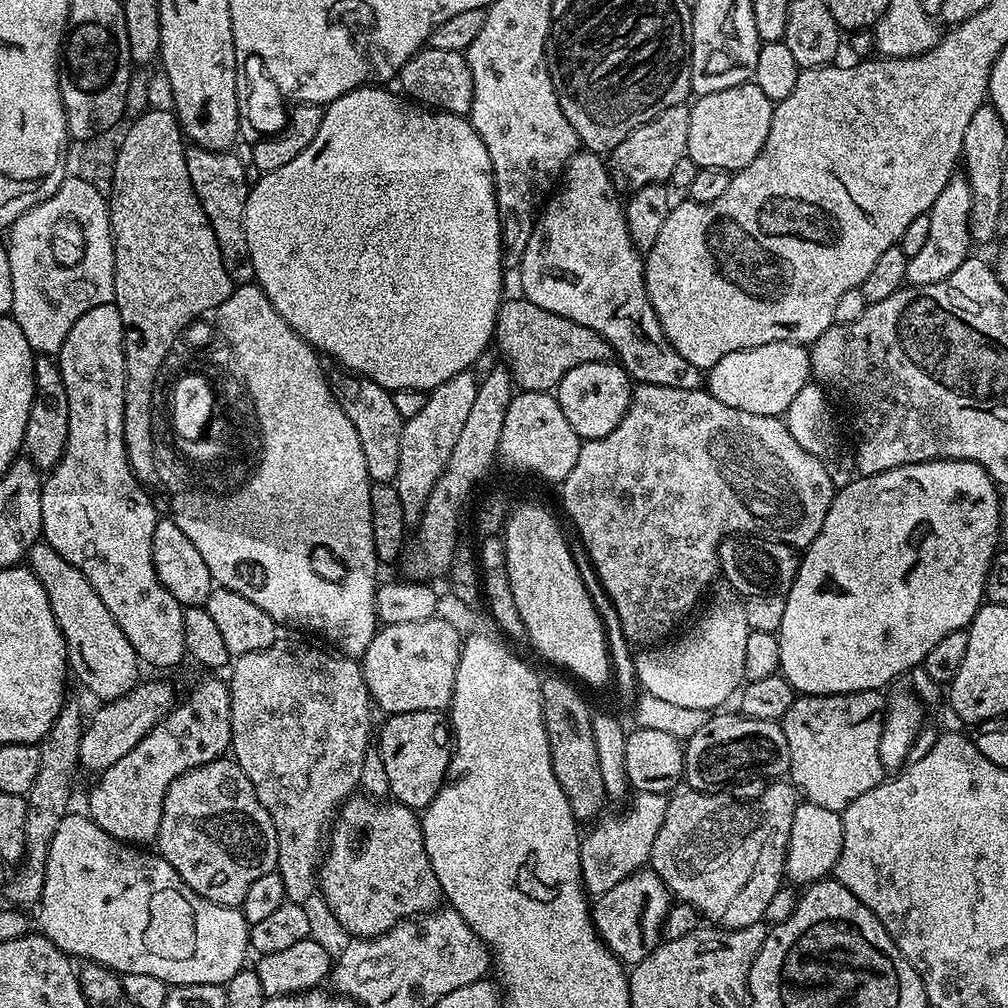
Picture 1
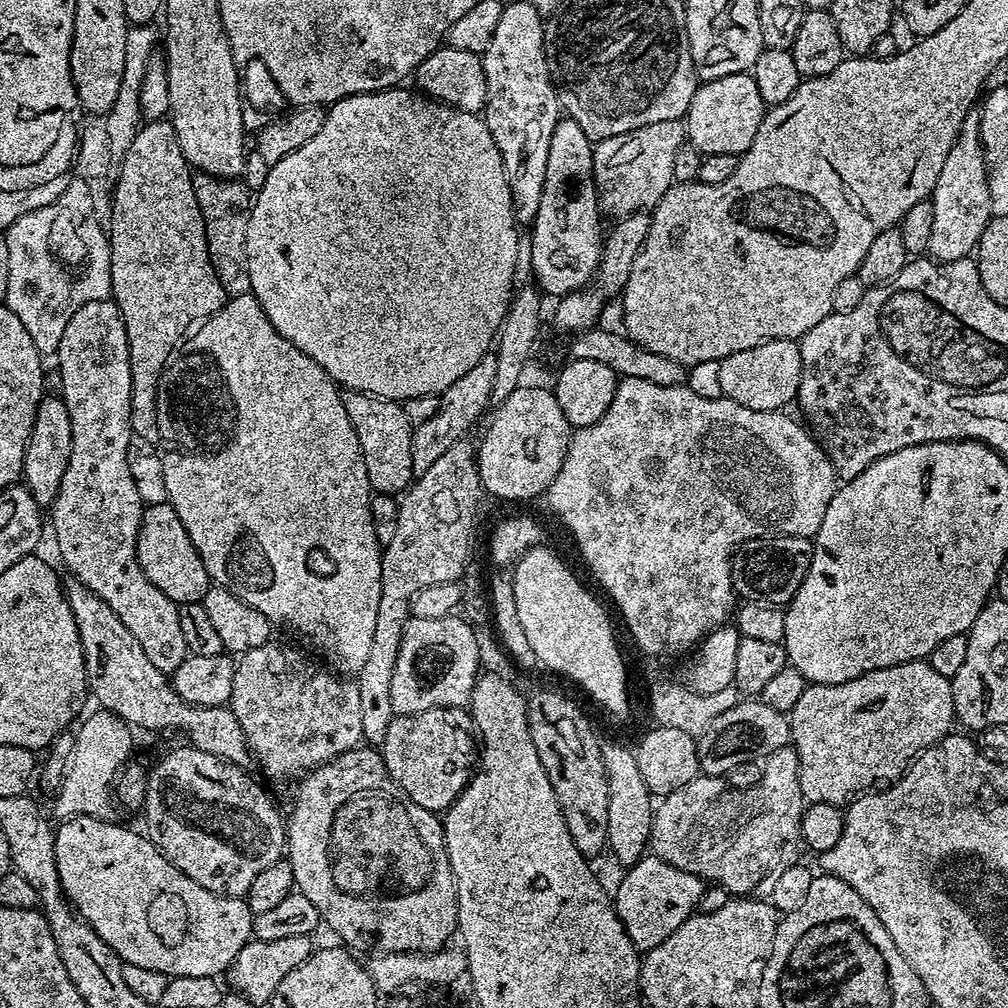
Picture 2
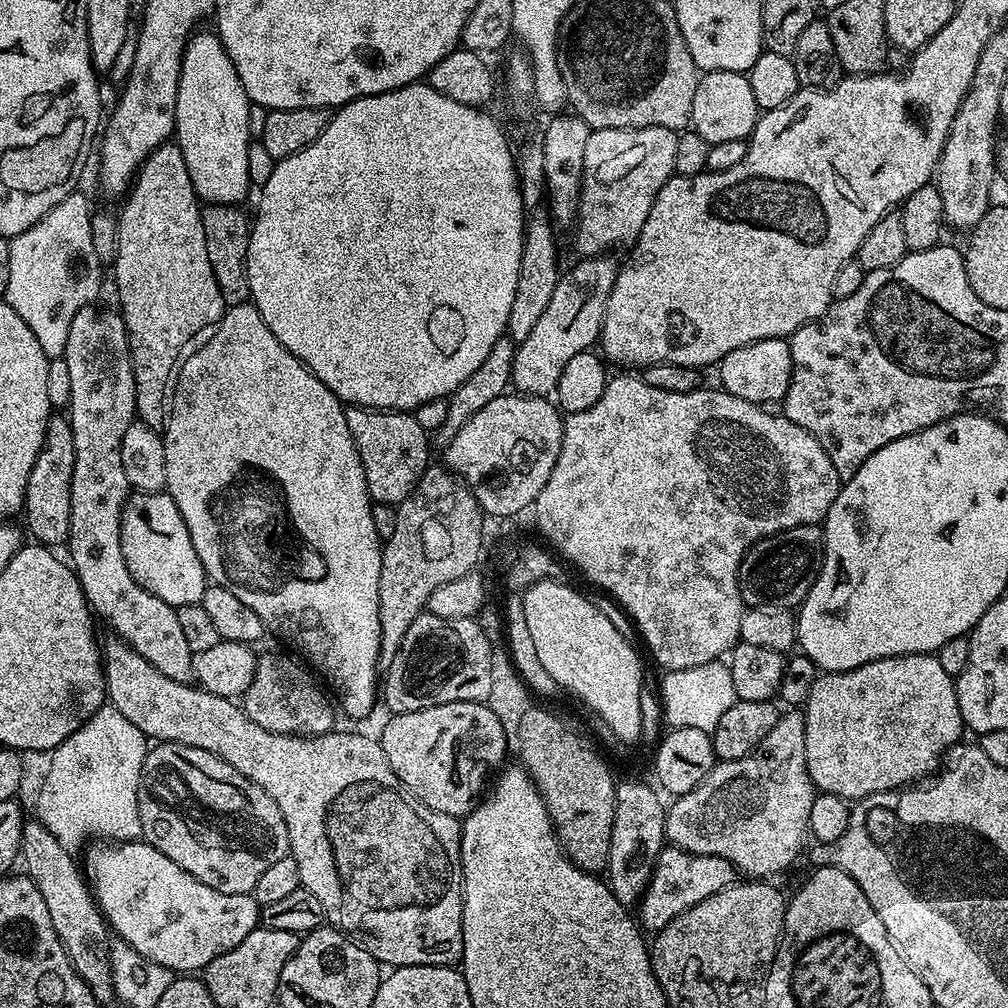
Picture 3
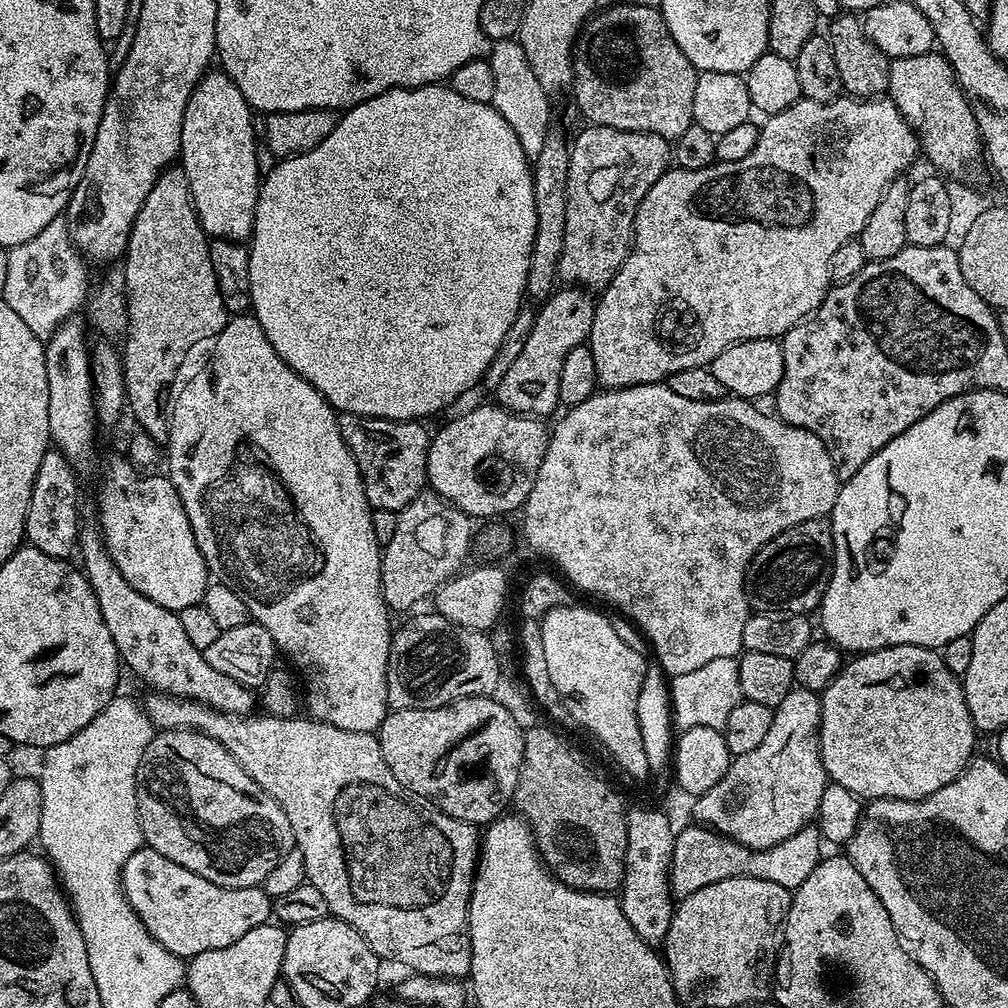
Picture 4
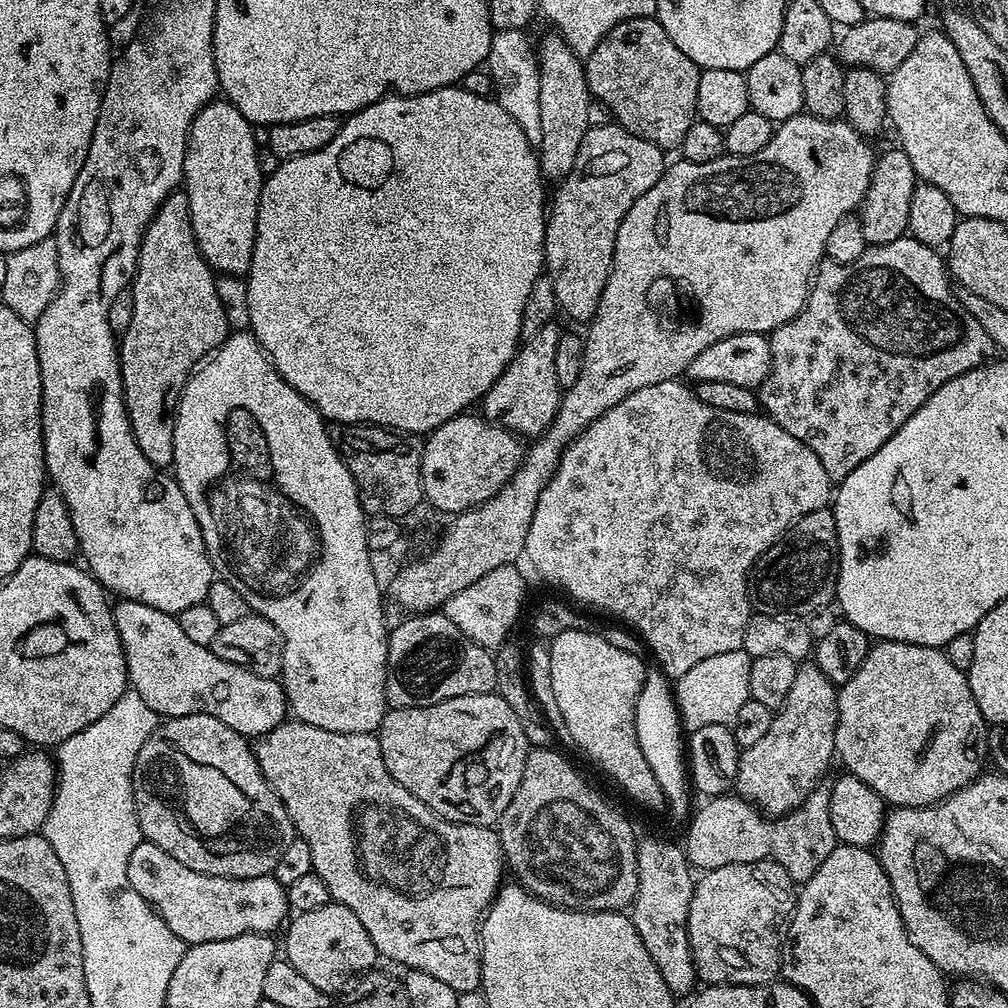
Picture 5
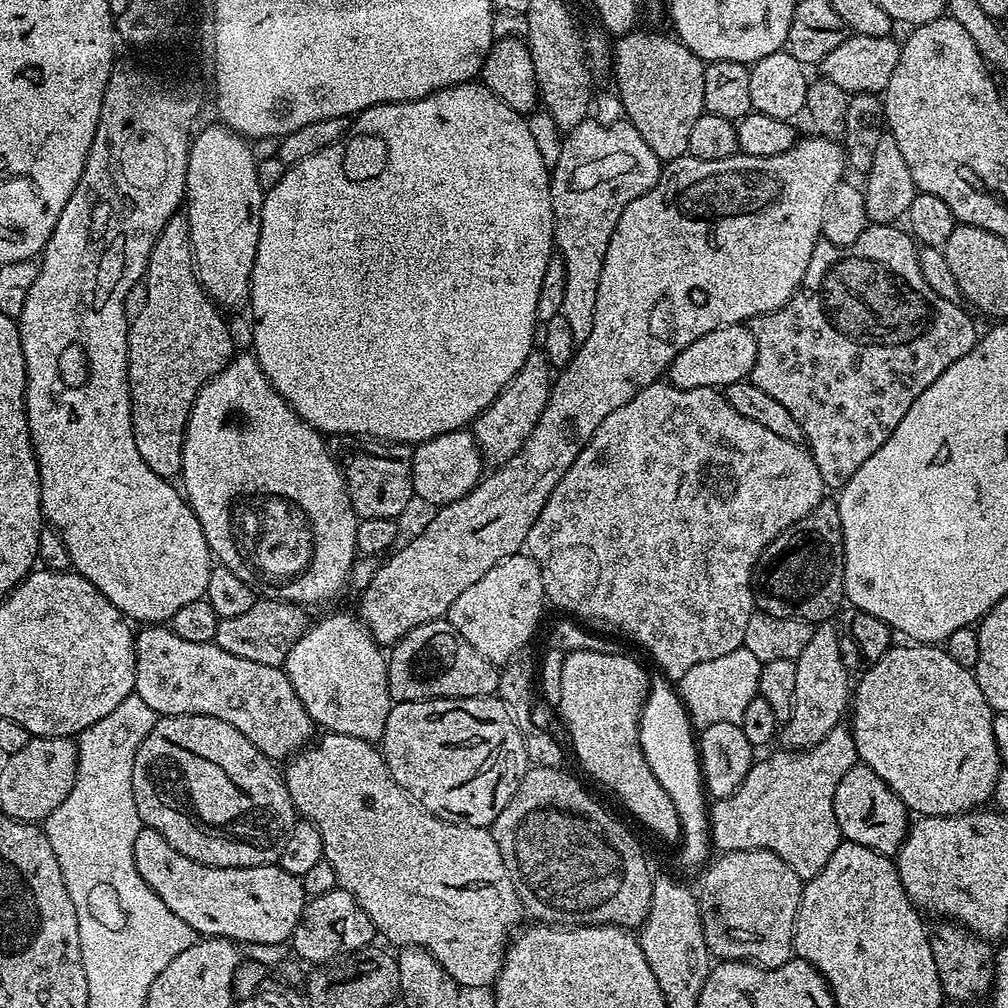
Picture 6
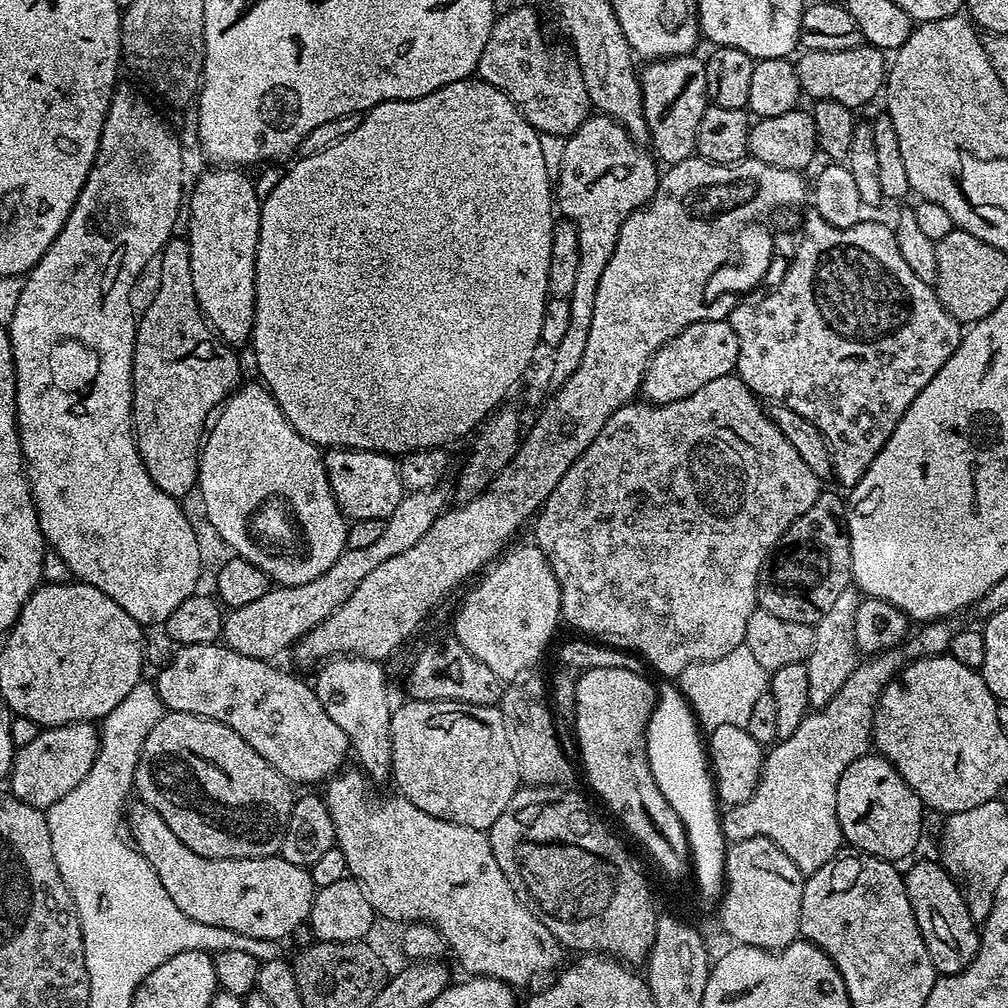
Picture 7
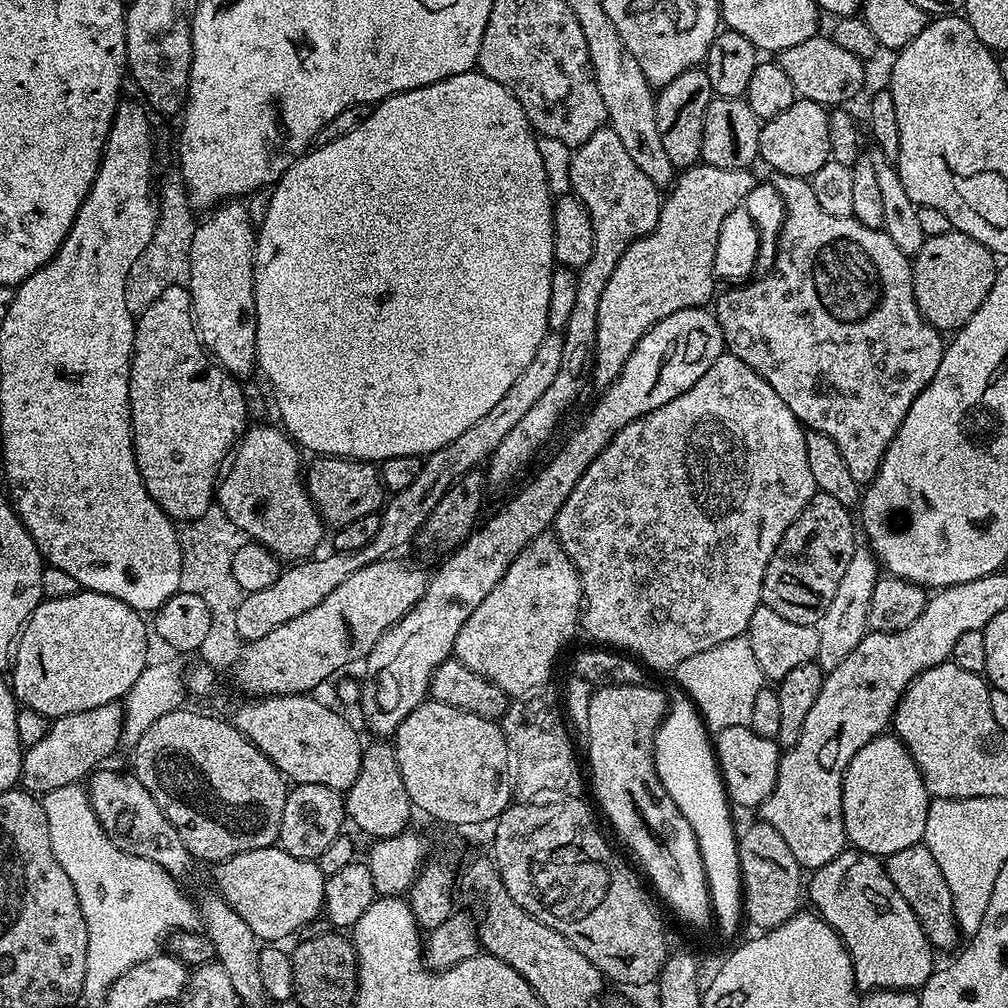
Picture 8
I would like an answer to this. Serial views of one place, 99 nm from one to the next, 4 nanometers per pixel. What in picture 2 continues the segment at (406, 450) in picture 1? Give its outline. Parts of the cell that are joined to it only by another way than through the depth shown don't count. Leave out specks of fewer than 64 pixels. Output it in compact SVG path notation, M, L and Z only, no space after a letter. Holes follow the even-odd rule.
M495 355L483 356L478 362L478 366L466 370L466 374L462 374L462 378L458 378L458 382L454 382L454 386L450 386L445 392L440 393L438 414L434 414L434 418L413 427L413 473L419 474L430 470L430 465L438 458L442 458L442 454L446 454L446 450L450 450L450 446L454 446L454 442L465 439L469 435L468 431L475 426L476 419L480 415L483 417L489 411L497 367L498 362Z

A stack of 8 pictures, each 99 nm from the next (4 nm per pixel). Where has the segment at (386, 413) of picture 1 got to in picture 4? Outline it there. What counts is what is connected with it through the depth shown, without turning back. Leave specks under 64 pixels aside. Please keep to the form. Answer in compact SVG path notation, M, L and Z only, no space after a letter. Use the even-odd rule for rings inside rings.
M349 412L343 413L339 421L342 438L360 471L369 508L399 514L417 494L425 491L430 432L423 428L423 423L414 420L379 420Z

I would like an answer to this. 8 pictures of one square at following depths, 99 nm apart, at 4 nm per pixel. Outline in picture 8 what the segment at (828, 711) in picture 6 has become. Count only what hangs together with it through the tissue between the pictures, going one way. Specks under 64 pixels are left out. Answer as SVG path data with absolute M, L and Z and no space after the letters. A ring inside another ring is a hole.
M857 547L856 553L850 558L850 566L846 566L846 574L842 574L842 582L834 593L830 606L826 606L822 618L814 625L820 635L815 663L819 664L825 673L835 670L850 654L850 650L854 650L854 646L862 642L865 632L869 631L870 594L874 594L874 586L881 576L882 568L875 555L867 547Z

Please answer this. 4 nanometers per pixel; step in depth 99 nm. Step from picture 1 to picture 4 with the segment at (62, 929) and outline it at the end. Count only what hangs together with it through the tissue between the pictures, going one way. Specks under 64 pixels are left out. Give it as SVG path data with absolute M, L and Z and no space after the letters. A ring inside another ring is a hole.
M141 846L126 862L122 883L130 906L148 933L181 958L230 946L246 930L269 923L272 916L273 897L265 894L263 887L227 888L206 882L147 846Z

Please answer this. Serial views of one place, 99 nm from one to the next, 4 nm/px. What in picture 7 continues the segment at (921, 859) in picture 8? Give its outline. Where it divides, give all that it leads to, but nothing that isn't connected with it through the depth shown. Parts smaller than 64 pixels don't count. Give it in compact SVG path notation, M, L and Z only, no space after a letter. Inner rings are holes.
M920 860L912 864L903 873L906 894L910 898L910 910L914 910L914 918L918 922L918 930L922 930L922 938L926 942L926 950L930 950L932 961L940 976L956 976L978 954L980 933L977 921L972 919L968 903L964 900L961 885L956 885L953 873L944 867L943 863L932 860Z

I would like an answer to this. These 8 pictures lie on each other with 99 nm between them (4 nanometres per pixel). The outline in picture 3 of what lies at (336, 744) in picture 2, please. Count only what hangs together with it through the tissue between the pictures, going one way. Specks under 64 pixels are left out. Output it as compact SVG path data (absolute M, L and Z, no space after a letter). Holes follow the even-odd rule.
M268 652L257 659L254 678L242 697L245 714L258 722L262 730L270 730L274 734L305 737L333 731L335 724L332 723L337 716L333 701L324 697L325 689L316 685L317 677L311 671L299 659L288 656L280 652Z

